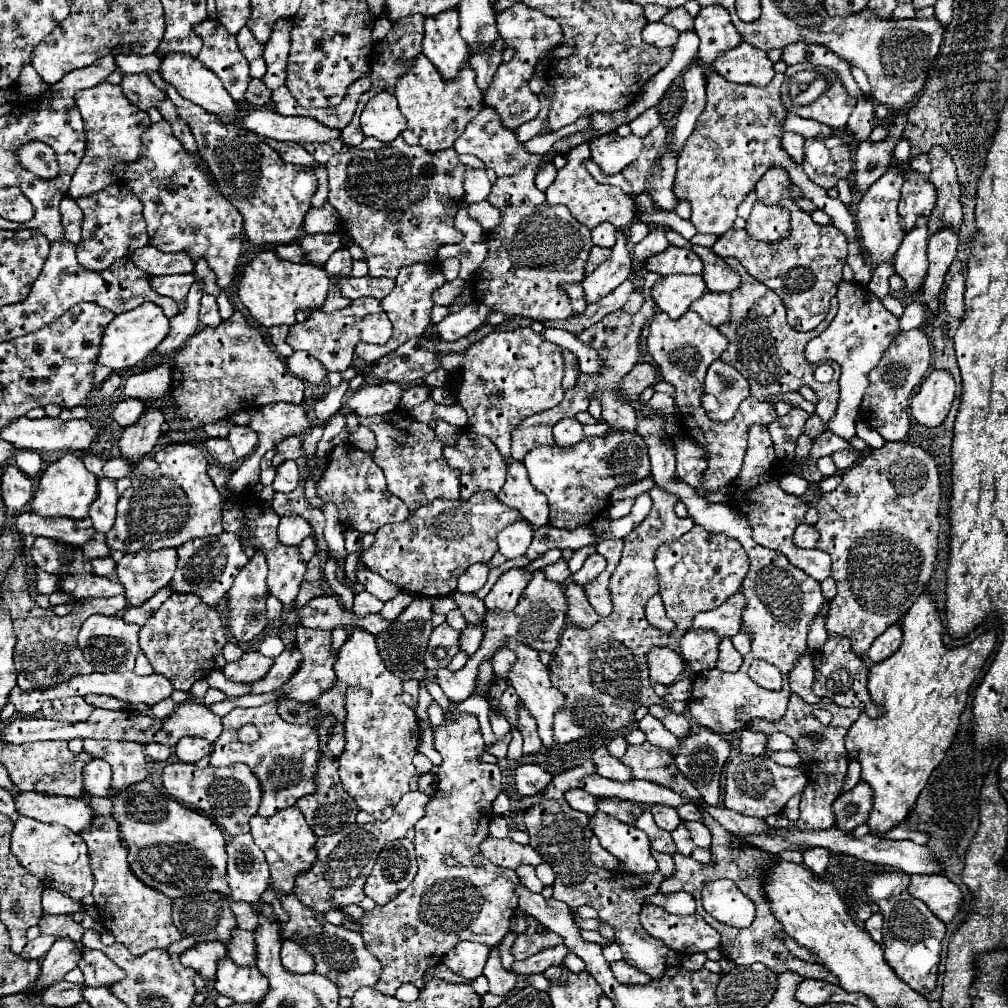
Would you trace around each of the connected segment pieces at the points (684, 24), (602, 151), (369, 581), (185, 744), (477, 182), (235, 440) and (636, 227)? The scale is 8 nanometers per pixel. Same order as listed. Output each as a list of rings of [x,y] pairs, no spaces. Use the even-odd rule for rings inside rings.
[[[681,7],[681,9],[671,9],[665,17],[663,17],[665,25],[671,25],[675,31],[685,33],[685,31],[693,31],[693,17]]]
[[[603,135],[589,141],[591,159],[599,165],[605,175],[617,175],[635,161],[643,149],[643,141],[639,137],[619,137],[619,135]]]
[[[363,563],[357,565],[355,569],[355,577],[357,577],[357,583],[361,583],[365,587],[365,591],[369,591],[371,595],[375,595],[377,599],[381,601],[391,601],[401,589],[389,581],[385,581],[381,575],[373,573],[369,567],[365,567]]]
[[[185,737],[175,745],[175,755],[183,763],[197,763],[209,753],[209,741],[201,737]]]
[[[467,167],[465,179],[463,179],[463,189],[465,189],[463,201],[465,201],[467,205],[477,203],[477,201],[485,201],[487,195],[491,193],[491,181],[489,181],[485,169]]]
[[[233,425],[227,439],[231,441],[237,459],[245,459],[247,455],[251,455],[253,449],[255,449],[255,445],[257,445],[257,433],[251,427]]]
[[[635,221],[631,225],[631,229],[629,229],[629,241],[631,241],[631,245],[637,245],[641,239],[647,237],[647,233],[649,233],[649,225],[643,223],[643,221]]]

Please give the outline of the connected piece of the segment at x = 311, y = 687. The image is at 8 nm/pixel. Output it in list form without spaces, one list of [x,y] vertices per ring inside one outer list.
[[[299,625],[297,649],[303,653],[303,663],[299,673],[295,673],[295,677],[283,685],[283,697],[295,701],[313,701],[337,681],[333,673],[335,653],[331,651],[331,631],[305,629]]]

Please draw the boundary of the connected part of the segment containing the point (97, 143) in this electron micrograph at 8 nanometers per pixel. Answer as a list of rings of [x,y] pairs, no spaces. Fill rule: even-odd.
[[[101,83],[97,87],[79,91],[75,103],[83,115],[87,147],[77,173],[73,175],[69,195],[79,199],[83,195],[93,195],[109,185],[115,185],[123,177],[123,169],[133,163],[141,153],[141,133],[151,125],[149,115],[127,101],[119,85]]]

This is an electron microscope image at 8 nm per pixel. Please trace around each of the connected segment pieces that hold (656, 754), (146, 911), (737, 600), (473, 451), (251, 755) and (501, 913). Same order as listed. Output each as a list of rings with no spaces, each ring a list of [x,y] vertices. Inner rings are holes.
[[[645,741],[643,745],[629,745],[627,753],[621,759],[633,773],[633,779],[645,779],[657,785],[663,785],[675,793],[681,793],[691,799],[699,799],[697,789],[681,775],[673,757]]]
[[[89,797],[87,801],[93,811],[93,821],[91,827],[81,831],[81,837],[85,839],[89,849],[89,865],[95,877],[93,897],[95,897],[95,907],[99,911],[99,921],[107,931],[115,935],[117,943],[129,949],[133,957],[139,957],[155,947],[165,949],[173,941],[179,941],[183,935],[177,933],[169,917],[169,909],[173,901],[163,893],[157,893],[155,889],[147,889],[147,885],[137,881],[137,877],[133,877],[129,869],[127,849],[119,841],[119,831],[117,831],[117,823],[111,817],[109,799]]]
[[[737,591],[735,595],[731,595],[721,607],[713,609],[713,611],[705,611],[705,613],[697,613],[693,627],[699,629],[713,629],[717,631],[717,635],[721,637],[733,637],[741,631],[743,625],[743,611],[747,607],[747,599],[741,591]]]
[[[465,429],[453,445],[443,449],[443,457],[449,463],[449,467],[453,467],[461,473],[461,499],[463,501],[469,501],[471,495],[477,491],[491,491],[497,495],[501,491],[505,479],[507,479],[509,461],[499,453],[499,449],[491,443],[489,437],[477,435],[473,431]]]
[[[267,703],[255,709],[233,709],[223,717],[223,731],[215,741],[215,751],[211,753],[211,767],[227,767],[233,763],[245,763],[253,769],[253,775],[261,783],[261,805],[259,815],[271,817],[281,809],[295,805],[301,797],[315,793],[315,773],[321,757],[319,749],[319,721],[321,717],[305,723],[291,725],[285,723],[277,713],[277,703]],[[245,723],[253,723],[259,729],[259,739],[251,745],[237,739],[237,729]]]
[[[445,711],[447,723],[433,729],[435,749],[441,753],[443,763],[439,767],[439,785],[435,791],[435,799],[429,801],[425,817],[417,821],[415,827],[415,853],[419,871],[415,881],[401,891],[387,905],[377,905],[359,919],[359,933],[363,935],[365,947],[379,959],[381,977],[375,983],[375,989],[385,995],[395,995],[395,991],[403,983],[413,983],[415,987],[425,987],[425,973],[435,969],[441,963],[441,957],[447,955],[459,941],[475,941],[487,947],[493,947],[503,941],[509,933],[509,923],[513,911],[517,909],[517,895],[513,893],[513,885],[519,883],[515,871],[501,869],[493,865],[487,857],[481,855],[479,845],[489,837],[489,821],[493,819],[491,803],[501,793],[501,769],[497,765],[481,763],[477,757],[483,753],[485,743],[479,731],[479,721],[471,713],[463,711]]]

